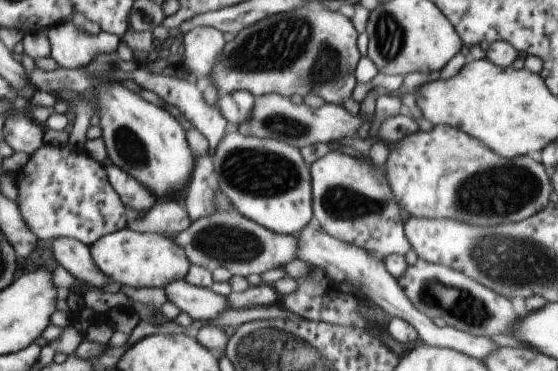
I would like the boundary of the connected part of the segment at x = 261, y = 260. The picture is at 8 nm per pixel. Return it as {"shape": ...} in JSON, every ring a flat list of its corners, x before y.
{"shape":[[235,210,221,211,209,217,200,217,188,227,171,237,166,232,165,237,173,239,188,255,192,265,207,268,209,271,217,267,225,267,233,276,247,278,252,273,261,275,265,271,285,267,289,261,297,259,297,237,299,234,278,234,255,221,243,217]]}

